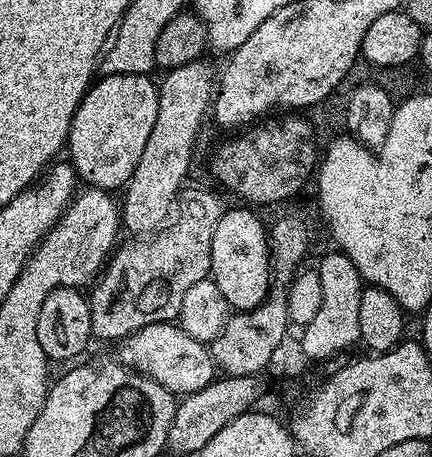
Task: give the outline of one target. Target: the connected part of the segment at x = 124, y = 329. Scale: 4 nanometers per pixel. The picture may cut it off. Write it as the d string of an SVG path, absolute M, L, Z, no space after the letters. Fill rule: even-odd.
M187 188L182 191L181 197L178 199L177 214L179 210L179 219L177 219L175 223L172 221L166 228L160 229L158 233L154 236L148 237L146 240L127 240L131 242L125 243L124 246L122 243L122 245L120 245L118 249L108 257L101 273L98 275L97 281L89 290L92 335L94 335L96 339L115 338L114 340L125 340L130 334L137 332L141 328L145 328L149 324L157 324L158 322L175 322L181 312L181 299L185 296L185 292L189 292L189 288L193 288L193 284L197 284L197 280L205 280L210 275L211 257L213 256L213 231L217 228L217 220L221 220L224 209L225 203L223 203L213 191L190 190L190 188Z

